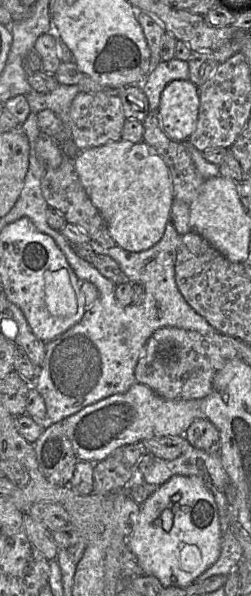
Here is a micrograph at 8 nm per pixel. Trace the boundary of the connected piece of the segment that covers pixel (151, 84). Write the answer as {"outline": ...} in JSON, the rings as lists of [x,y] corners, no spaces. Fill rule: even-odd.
{"outline":[[[174,58],[170,61],[160,62],[149,72],[141,84],[141,88],[148,98],[149,110],[158,110],[161,94],[168,83],[173,80],[189,79],[190,72],[187,61]]]}

